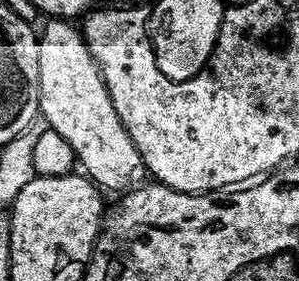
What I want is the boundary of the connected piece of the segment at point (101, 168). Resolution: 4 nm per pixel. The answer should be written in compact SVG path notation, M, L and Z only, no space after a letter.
M50 19L46 21L46 36L41 36L38 45L37 71L38 71L38 106L41 116L47 126L60 133L69 147L73 149L75 158L85 174L94 180L103 190L112 189L117 193L125 193L141 186L147 178L148 172L139 155L138 147L128 137L127 129L119 119L115 106L112 105L111 95L104 85L91 51L87 49L86 41L79 28L63 19Z

